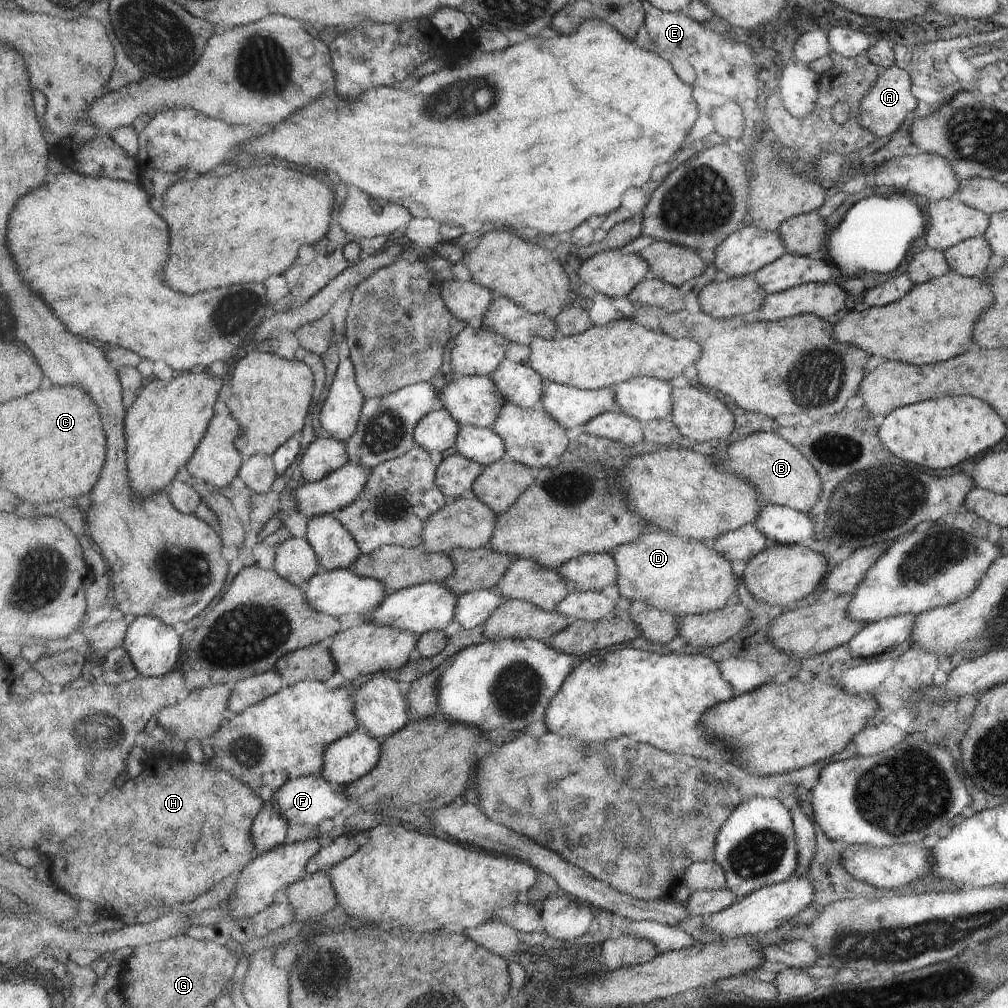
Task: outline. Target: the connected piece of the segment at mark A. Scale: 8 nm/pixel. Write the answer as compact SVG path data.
M893 65L882 69L857 105L857 124L875 135L876 138L889 136L901 124L907 114L916 107L916 100L910 92L911 85L909 75L901 68Z

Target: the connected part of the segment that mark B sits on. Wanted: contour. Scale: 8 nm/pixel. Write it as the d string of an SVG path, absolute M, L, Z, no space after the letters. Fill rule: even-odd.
M769 431L748 434L723 448L716 445L710 457L723 473L731 473L749 483L757 493L756 502L761 507L781 505L807 515L821 492L819 477L811 463L780 436Z

